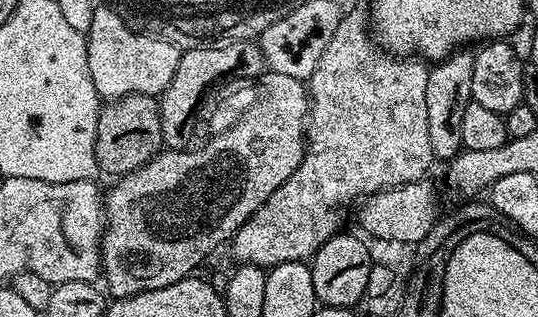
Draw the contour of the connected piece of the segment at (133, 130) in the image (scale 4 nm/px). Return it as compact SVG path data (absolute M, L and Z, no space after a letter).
M129 94L104 103L97 122L97 162L99 172L118 178L145 166L164 147L159 117L159 101L154 96Z

